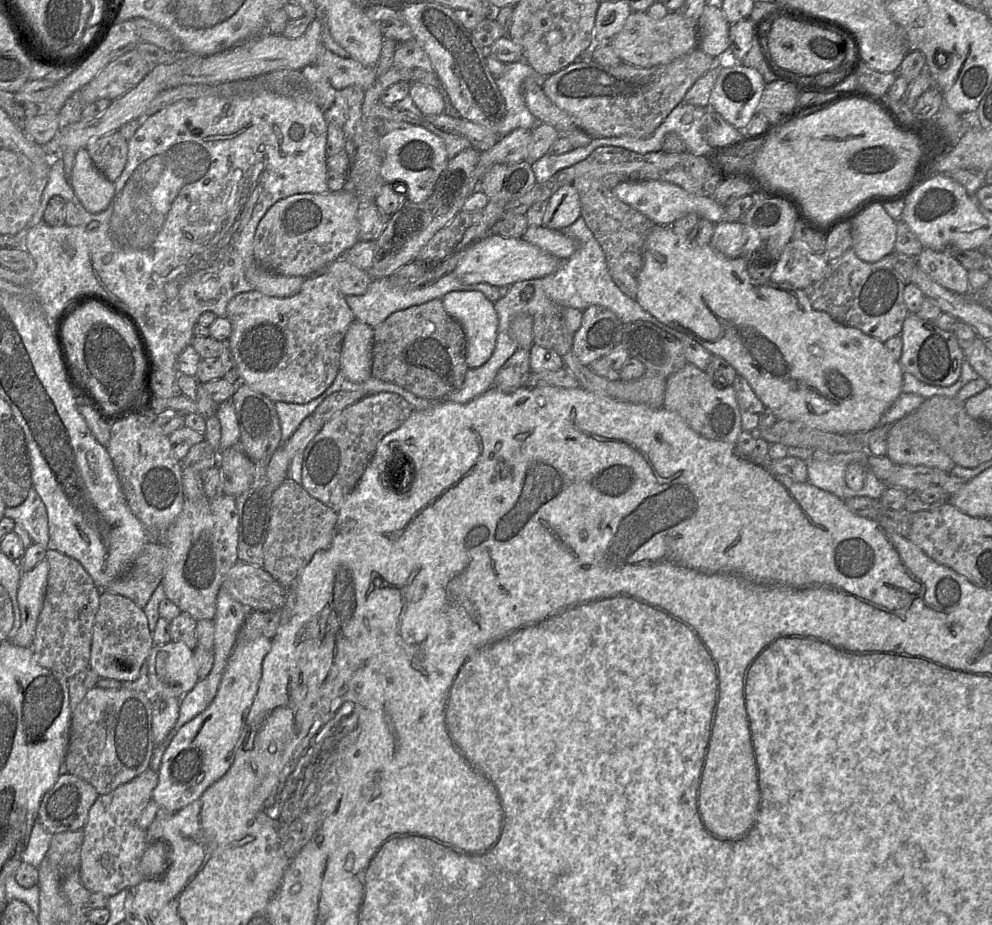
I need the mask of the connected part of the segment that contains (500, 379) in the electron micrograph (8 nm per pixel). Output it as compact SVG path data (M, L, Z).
M518 348L496 374L492 388L510 393L524 386L529 375L530 352Z

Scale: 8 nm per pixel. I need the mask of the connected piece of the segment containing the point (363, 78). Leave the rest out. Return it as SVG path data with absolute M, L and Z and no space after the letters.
M324 45L320 47L315 65L327 76L336 89L358 86L367 90L377 79L376 69L361 64L352 58L340 57Z

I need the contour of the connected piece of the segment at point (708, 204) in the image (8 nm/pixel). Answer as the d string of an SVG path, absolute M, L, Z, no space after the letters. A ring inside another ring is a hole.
M656 180L628 181L618 184L611 191L619 200L648 217L656 225L671 226L674 221L690 213L695 213L700 218L707 219L715 225L721 222L730 222L726 208L721 206L713 197L696 196L669 182Z

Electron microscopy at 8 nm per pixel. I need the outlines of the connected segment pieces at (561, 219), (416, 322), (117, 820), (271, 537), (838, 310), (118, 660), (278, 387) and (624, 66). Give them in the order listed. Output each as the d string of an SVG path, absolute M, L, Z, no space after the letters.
M572 184L560 187L548 200L542 227L562 230L581 216L580 196Z
M441 299L394 312L373 329L373 377L396 384L415 396L426 399L445 397L461 388L469 368L466 364L466 336L459 322L445 311Z
M149 768L111 792L99 795L90 808L83 828L79 868L81 882L89 891L111 897L123 889L134 889L144 878L140 861L148 845L146 831L139 828L138 819L152 800L158 781L158 772Z
M286 478L272 494L269 531L263 546L263 568L277 582L288 589L312 559L314 553L330 546L337 519L338 513L310 496L302 485L297 484L290 478Z
M851 248L836 261L829 262L824 276L813 285L810 303L815 310L824 311L835 321L856 327L882 342L901 334L904 320L909 312L903 296L905 284L894 269L893 255L889 254L877 262L868 263L860 260Z
M101 591L99 608L93 624L89 667L100 678L120 682L135 681L153 646L148 620L143 609L122 595Z
M326 273L305 278L300 291L291 297L271 297L256 290L233 297L226 309L232 332L227 341L236 362L240 384L268 397L273 402L306 404L328 389L340 371L344 337L355 315L346 303L336 280Z
M698 47L672 62L641 68L625 62L616 66L603 66L593 60L577 60L564 69L547 76L543 90L560 109L571 115L578 127L592 137L630 136L647 138L682 102L688 89L710 69L719 65L719 59L704 53Z

